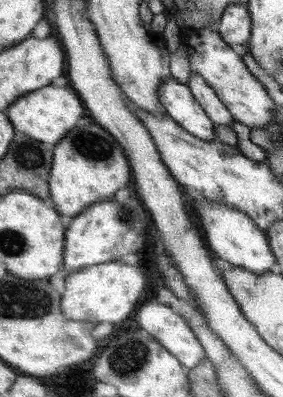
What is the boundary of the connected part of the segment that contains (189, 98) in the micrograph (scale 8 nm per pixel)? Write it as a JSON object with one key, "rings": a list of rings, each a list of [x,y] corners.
{"rings":[[[172,77],[159,90],[166,115],[204,141],[215,141],[214,121],[185,84]]]}

